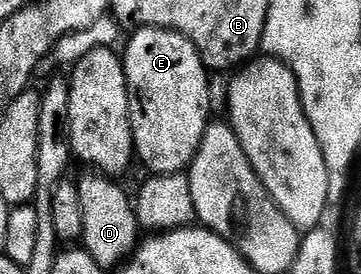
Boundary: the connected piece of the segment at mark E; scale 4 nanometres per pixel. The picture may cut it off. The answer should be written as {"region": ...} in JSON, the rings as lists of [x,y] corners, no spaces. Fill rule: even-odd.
{"region":[[[137,29],[130,34],[131,37],[127,41],[127,50],[122,50],[121,56],[123,66],[125,67],[125,79],[127,80],[127,90],[129,91],[129,111],[131,112],[131,130],[133,131],[133,139],[135,140],[135,157],[143,160],[143,165],[152,174],[182,174],[184,171],[190,170],[191,161],[197,155],[197,151],[201,147],[201,139],[205,135],[207,126],[212,120],[211,114],[211,85],[207,82],[209,70],[203,64],[201,55],[197,51],[197,47],[189,39],[185,39],[185,35],[181,35],[172,29]]]}

